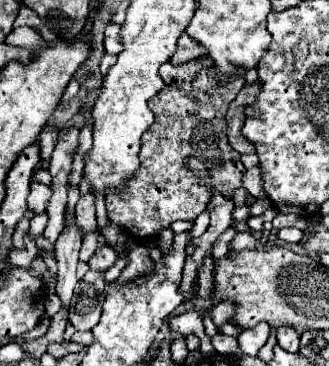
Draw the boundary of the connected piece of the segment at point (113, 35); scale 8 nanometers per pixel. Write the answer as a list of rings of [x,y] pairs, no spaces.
[[[109,23],[105,29],[105,51],[109,55],[117,55],[119,53],[119,27],[117,23]]]

